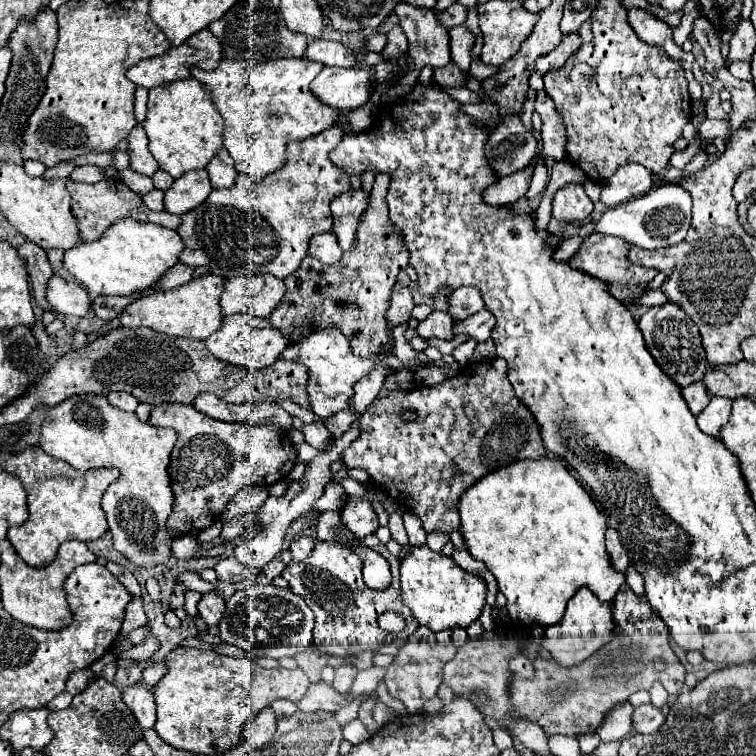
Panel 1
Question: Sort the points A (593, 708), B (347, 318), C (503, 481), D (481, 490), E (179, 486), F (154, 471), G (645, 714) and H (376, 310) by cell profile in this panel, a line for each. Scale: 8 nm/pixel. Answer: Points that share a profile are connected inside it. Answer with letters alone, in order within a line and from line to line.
A
B H
C D
E
F
G

